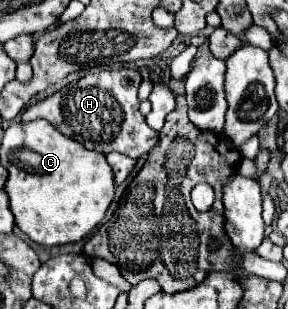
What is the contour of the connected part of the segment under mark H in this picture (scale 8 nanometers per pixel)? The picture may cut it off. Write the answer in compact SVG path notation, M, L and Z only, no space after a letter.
M114 69L86 75L74 83L68 83L44 101L30 105L22 113L22 121L28 123L34 119L46 119L62 135L82 143L86 149L100 151L104 155L110 151L118 151L138 159L146 155L154 145L158 145L158 131L150 129L142 113L138 111L140 81L142 77L136 69Z

